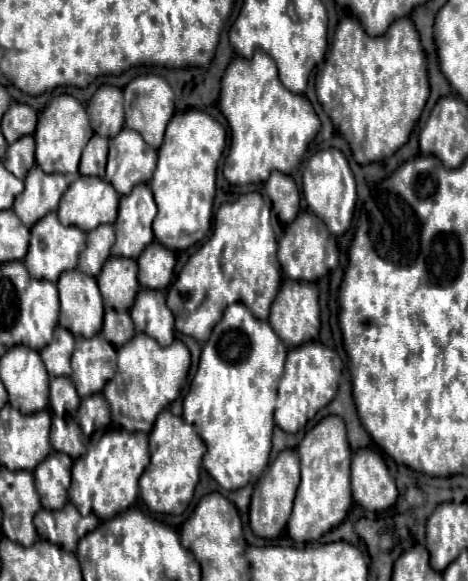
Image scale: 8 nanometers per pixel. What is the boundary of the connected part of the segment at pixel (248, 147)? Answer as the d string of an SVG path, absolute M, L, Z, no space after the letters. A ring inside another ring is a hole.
M256 51L252 59L234 57L230 61L220 81L220 111L232 131L224 177L234 185L264 183L272 171L292 173L320 129L308 97L294 95L280 83L276 63L264 51Z

